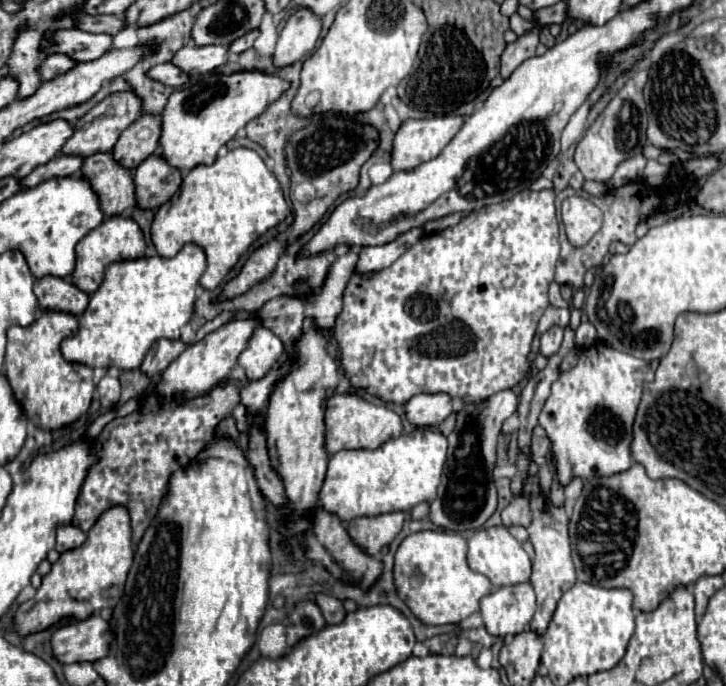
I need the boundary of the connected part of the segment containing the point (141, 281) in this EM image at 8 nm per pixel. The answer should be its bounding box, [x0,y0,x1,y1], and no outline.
[61,243,205,369]

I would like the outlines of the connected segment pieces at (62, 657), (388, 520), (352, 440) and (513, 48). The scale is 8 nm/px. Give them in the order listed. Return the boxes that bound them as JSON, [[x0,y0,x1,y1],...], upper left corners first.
[[51,615,113,663],[349,511,405,557],[325,395,403,455],[499,29,539,79]]

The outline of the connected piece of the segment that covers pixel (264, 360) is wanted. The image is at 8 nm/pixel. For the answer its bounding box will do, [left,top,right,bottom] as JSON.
[239,327,285,379]

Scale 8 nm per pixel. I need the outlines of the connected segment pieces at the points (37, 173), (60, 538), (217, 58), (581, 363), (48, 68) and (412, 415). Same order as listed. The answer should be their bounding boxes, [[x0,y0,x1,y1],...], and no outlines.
[[21,155,83,189],[55,525,87,553],[173,45,229,75],[539,343,653,485],[39,53,77,79],[405,393,453,427]]

